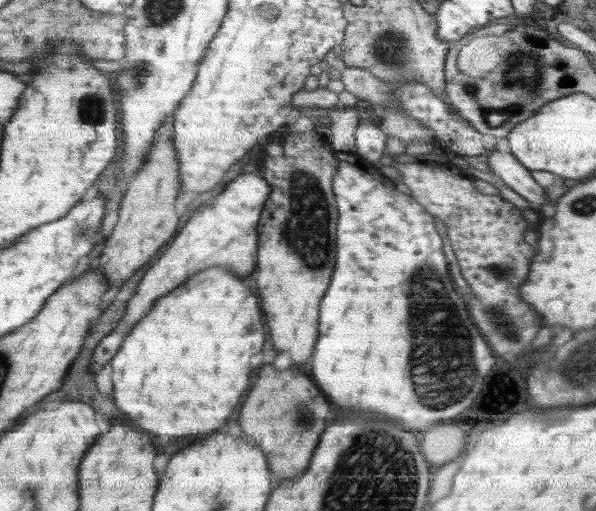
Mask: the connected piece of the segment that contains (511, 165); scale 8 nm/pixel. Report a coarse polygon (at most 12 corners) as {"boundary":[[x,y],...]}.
{"boundary":[[511,153],[486,154],[492,173],[536,211],[550,206],[545,188]]}

